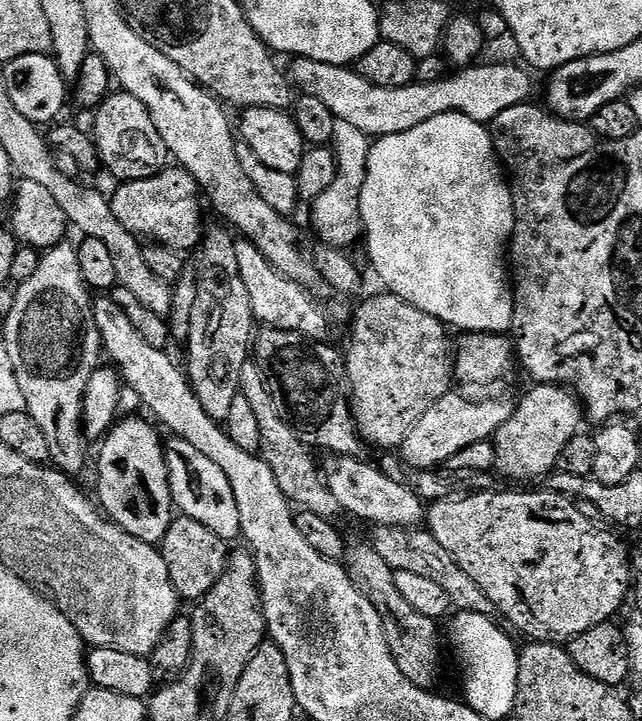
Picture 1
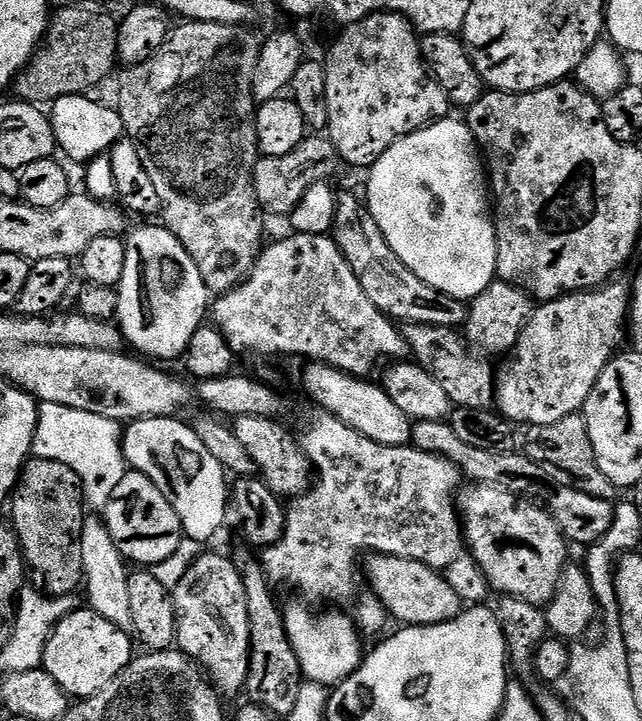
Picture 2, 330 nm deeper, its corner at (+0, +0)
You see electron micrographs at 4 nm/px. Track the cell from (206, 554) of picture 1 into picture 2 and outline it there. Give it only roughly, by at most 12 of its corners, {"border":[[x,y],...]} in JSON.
{"border":[[200,556],[172,592],[175,647],[217,696],[245,691],[250,620],[235,563]]}

